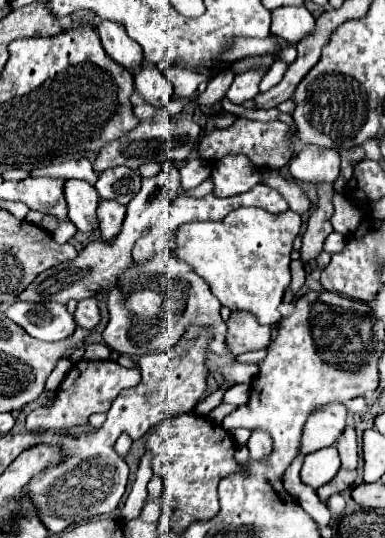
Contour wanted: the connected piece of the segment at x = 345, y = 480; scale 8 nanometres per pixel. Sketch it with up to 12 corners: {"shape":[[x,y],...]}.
{"shape":[[340,469],[332,481],[316,493],[320,501],[354,485],[356,473]]}

